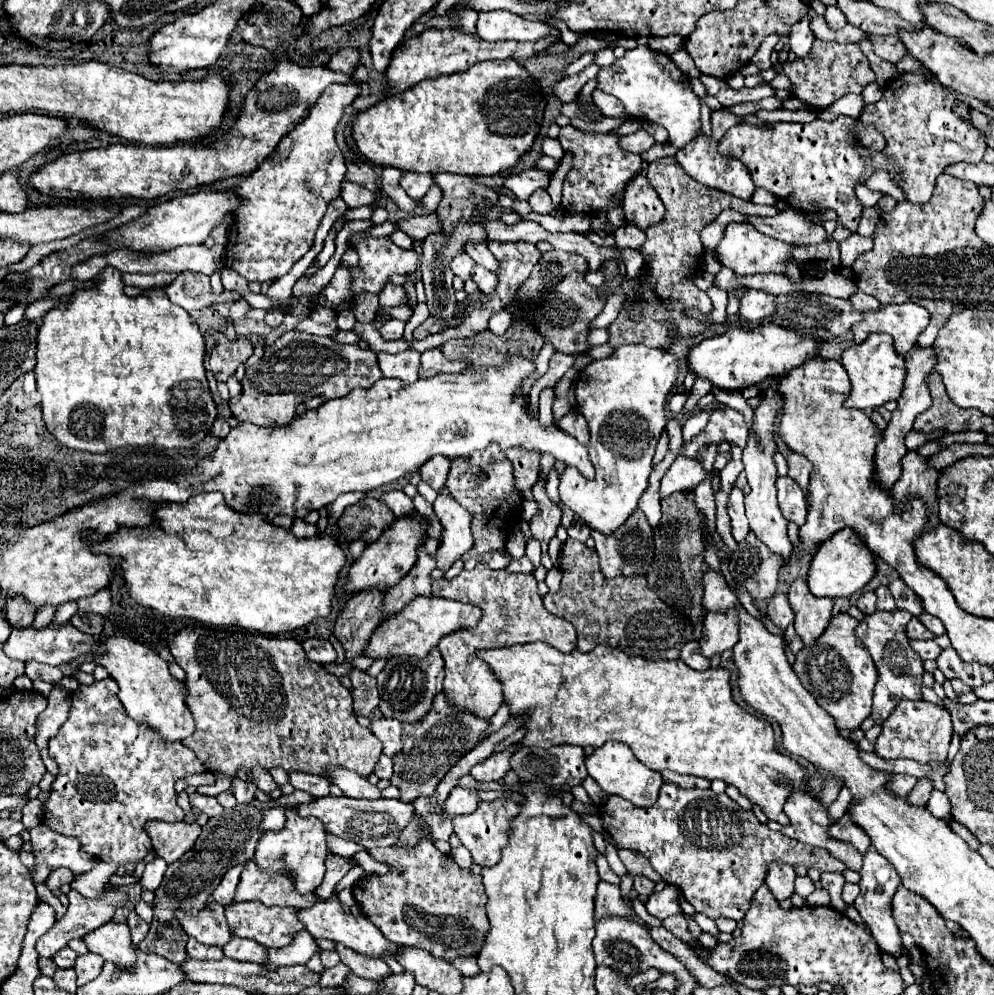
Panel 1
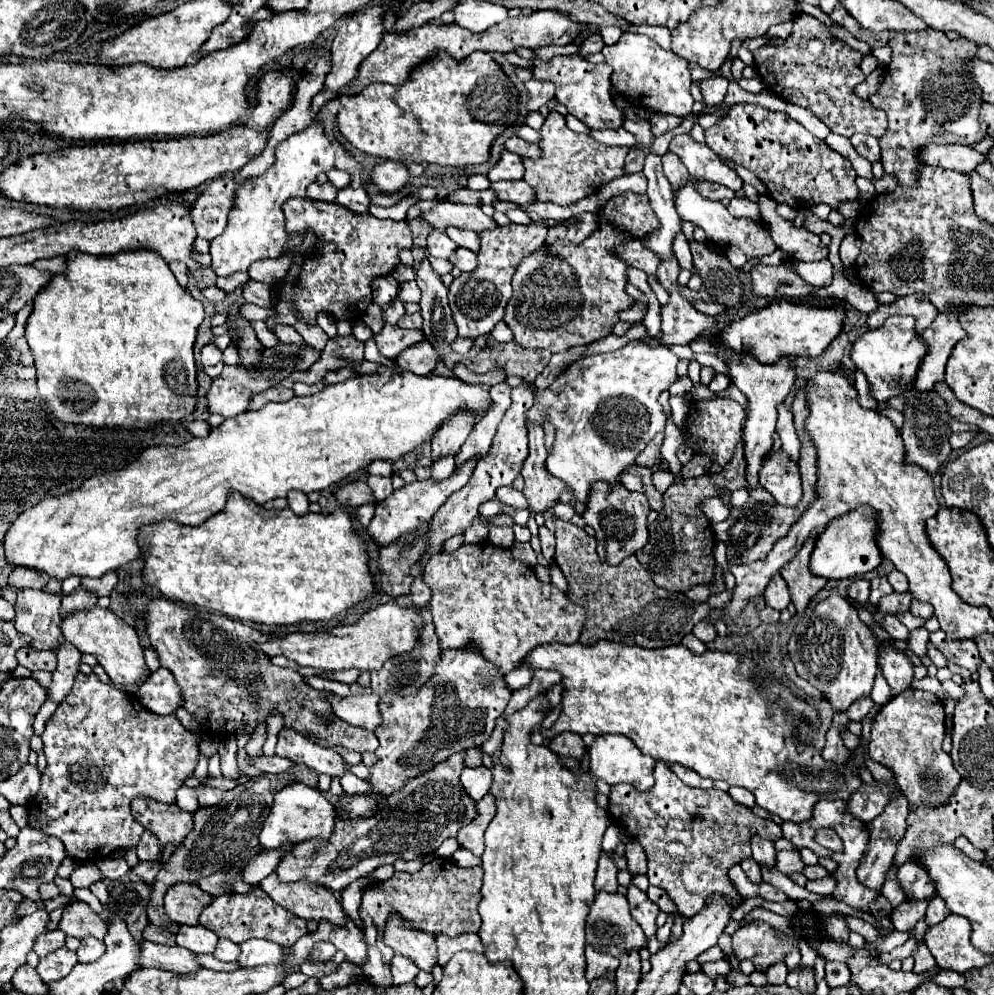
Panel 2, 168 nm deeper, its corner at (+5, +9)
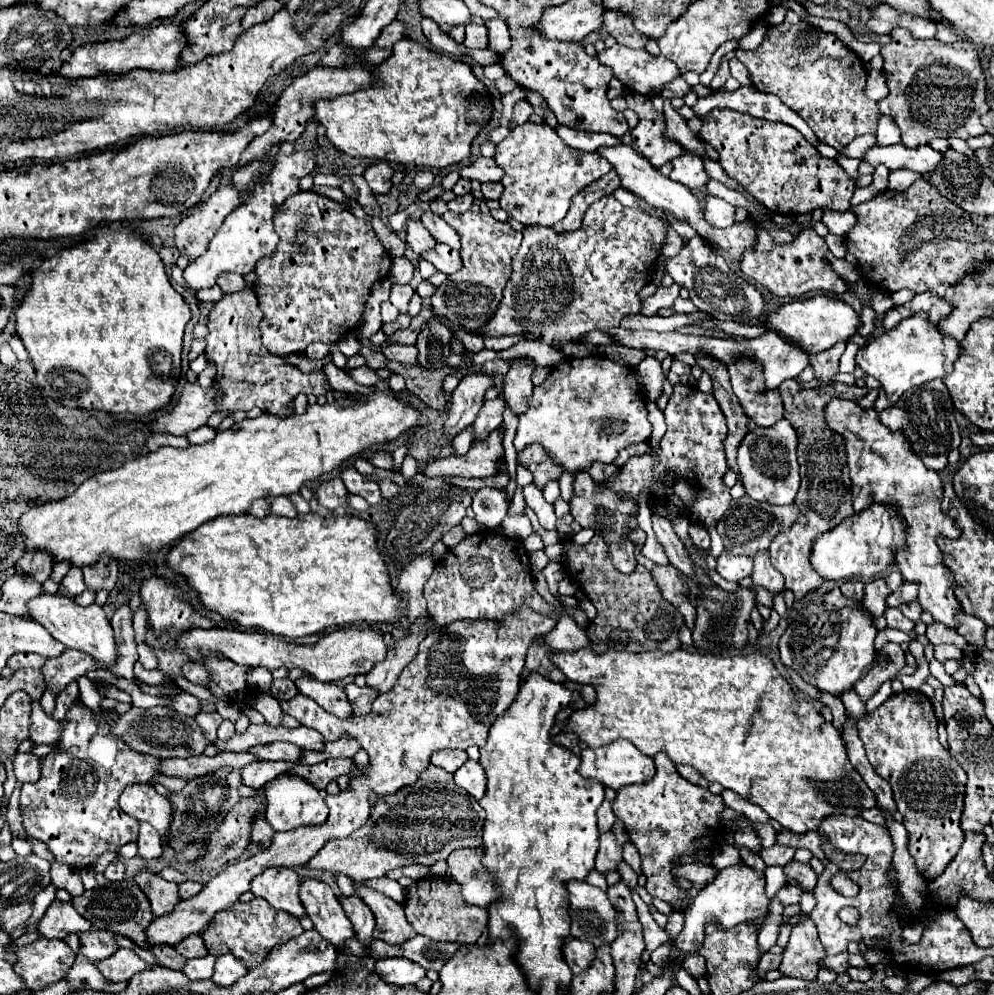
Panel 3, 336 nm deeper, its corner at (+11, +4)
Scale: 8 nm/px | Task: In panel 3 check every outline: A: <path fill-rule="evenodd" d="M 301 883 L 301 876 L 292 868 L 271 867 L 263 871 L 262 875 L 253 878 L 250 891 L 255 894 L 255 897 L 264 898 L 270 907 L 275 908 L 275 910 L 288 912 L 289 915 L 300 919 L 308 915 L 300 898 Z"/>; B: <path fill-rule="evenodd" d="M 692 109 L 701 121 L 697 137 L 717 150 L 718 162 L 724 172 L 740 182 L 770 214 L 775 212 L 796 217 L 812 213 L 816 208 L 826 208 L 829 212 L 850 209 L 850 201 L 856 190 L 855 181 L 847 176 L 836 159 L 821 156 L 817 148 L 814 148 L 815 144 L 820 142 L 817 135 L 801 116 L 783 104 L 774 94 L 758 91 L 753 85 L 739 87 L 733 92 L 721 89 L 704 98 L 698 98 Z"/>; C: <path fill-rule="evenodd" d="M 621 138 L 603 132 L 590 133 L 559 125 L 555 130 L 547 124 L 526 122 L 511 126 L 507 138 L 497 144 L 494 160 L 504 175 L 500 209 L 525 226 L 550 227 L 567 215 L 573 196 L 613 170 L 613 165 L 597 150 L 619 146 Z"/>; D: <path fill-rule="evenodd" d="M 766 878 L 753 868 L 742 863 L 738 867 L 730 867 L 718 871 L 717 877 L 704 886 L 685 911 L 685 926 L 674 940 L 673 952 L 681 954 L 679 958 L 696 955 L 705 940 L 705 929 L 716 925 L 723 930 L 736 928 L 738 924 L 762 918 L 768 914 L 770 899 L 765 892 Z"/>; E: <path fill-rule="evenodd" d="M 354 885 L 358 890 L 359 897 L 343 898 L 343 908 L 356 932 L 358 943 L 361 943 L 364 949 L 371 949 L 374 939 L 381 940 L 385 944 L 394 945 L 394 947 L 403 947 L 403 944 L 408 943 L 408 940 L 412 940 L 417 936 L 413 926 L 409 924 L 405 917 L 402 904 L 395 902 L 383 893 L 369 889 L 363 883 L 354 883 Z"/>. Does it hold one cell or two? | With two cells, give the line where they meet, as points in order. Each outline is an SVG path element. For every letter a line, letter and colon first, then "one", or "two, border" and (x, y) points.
A: one
B: two, border (700, 117), (714, 108), (729, 108), (772, 121), (782, 121), (794, 127), (813, 147)
C: two, border (556, 129), (556, 133), (569, 145), (576, 149), (596, 152)
D: one
E: two, border (360, 896), (372, 912), (375, 920), (372, 931), (374, 938)

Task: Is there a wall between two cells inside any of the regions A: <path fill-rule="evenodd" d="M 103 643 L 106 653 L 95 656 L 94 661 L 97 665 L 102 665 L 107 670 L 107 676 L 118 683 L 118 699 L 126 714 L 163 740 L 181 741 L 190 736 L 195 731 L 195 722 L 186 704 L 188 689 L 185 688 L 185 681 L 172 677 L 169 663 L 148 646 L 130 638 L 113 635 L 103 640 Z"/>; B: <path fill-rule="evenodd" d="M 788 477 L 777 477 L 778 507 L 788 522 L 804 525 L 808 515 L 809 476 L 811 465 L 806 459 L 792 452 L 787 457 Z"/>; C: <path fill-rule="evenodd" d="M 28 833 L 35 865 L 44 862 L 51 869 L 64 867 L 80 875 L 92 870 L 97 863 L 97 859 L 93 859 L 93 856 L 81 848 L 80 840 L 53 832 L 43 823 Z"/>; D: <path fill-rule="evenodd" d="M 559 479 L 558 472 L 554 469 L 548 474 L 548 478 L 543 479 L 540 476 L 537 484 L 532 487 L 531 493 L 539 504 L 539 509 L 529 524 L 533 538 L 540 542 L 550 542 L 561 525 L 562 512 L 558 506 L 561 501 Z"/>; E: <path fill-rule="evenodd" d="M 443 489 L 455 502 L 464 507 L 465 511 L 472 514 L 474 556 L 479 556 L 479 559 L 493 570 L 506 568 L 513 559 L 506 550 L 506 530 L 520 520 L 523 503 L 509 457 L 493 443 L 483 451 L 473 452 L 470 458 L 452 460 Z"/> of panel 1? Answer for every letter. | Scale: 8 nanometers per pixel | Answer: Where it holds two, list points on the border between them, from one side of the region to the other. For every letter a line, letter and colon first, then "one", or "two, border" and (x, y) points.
A: one
B: two, border (788, 477), (791, 477), (799, 485), (807, 498)
C: one
D: two, border (545, 479), (544, 488), (546, 495), (557, 505)
E: two, border (506, 553), (486, 551), (479, 557)

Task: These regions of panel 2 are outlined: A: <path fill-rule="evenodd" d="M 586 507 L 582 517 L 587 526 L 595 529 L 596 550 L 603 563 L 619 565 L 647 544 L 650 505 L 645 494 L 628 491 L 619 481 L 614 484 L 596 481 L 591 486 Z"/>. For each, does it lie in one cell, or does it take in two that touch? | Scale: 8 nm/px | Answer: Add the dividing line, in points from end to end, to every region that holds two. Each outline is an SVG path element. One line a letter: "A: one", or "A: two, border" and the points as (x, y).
A: one

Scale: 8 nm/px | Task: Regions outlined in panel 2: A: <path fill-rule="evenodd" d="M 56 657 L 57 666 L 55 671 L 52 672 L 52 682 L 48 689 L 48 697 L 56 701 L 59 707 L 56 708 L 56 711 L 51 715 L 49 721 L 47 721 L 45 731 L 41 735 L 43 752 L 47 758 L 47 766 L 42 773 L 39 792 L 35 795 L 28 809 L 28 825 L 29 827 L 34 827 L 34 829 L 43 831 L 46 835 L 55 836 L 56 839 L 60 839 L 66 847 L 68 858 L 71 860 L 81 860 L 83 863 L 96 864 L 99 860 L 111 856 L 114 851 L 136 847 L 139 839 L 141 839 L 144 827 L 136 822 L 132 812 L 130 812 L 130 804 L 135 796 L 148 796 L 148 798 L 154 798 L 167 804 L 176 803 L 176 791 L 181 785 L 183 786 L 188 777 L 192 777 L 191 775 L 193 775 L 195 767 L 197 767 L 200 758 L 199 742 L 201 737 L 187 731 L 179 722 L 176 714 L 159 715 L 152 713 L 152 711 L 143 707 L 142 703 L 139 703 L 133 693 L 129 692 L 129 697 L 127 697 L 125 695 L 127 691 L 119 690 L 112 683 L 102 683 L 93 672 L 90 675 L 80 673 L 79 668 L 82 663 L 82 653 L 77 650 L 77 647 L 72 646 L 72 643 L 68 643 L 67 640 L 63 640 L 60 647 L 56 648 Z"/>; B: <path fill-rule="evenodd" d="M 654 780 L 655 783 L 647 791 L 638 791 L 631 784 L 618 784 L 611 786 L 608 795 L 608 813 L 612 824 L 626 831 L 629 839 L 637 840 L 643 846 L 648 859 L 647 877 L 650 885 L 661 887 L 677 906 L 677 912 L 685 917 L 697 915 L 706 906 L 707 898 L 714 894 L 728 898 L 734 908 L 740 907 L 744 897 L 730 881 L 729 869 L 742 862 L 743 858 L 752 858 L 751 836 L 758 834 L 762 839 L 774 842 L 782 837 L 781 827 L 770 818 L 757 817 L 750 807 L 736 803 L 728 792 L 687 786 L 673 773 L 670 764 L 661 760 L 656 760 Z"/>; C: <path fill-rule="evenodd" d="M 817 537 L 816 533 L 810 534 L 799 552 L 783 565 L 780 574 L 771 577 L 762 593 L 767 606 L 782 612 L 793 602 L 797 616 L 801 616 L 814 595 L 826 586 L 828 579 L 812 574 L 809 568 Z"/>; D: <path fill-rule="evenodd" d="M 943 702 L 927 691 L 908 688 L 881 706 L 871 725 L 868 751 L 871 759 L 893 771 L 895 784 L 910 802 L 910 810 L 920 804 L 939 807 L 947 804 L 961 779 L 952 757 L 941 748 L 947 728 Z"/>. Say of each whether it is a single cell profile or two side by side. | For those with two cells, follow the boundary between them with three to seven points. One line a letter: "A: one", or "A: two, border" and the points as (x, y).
A: two, border (79, 672), (67, 693), (58, 703)
B: one
C: two, border (780, 573), (788, 586), (792, 601)
D: one

